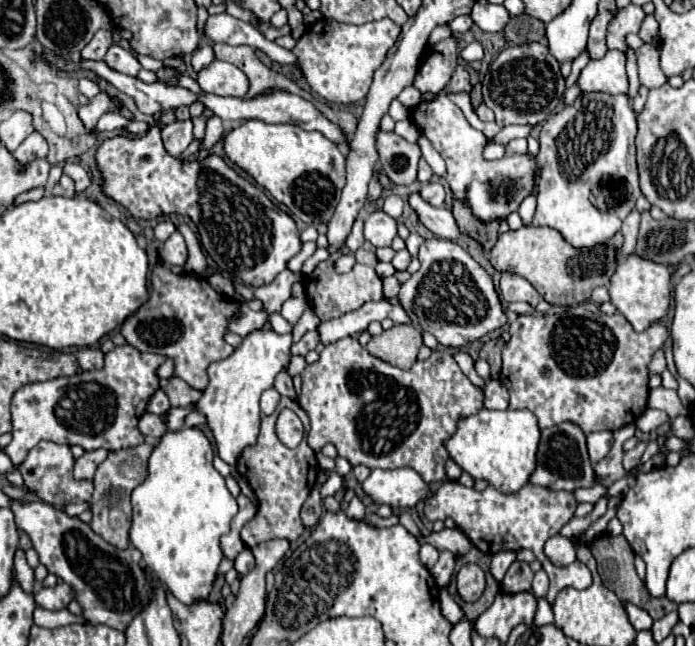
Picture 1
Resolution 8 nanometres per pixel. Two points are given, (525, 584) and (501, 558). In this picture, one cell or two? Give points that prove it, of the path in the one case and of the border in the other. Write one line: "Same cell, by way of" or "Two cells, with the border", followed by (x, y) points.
Two cells, with the border (500, 585), (502, 584), (502, 581), (505, 579), (507, 570), (509, 570), (511, 564), (513, 564), (513, 562), (516, 561)

